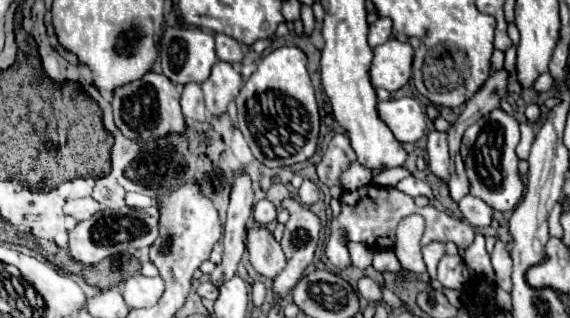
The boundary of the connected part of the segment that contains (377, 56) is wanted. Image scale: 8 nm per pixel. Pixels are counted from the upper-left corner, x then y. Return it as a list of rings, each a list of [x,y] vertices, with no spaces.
[[[396,39],[386,41],[374,49],[374,59],[370,63],[370,81],[374,87],[386,91],[398,91],[410,81],[414,51],[408,43]]]

